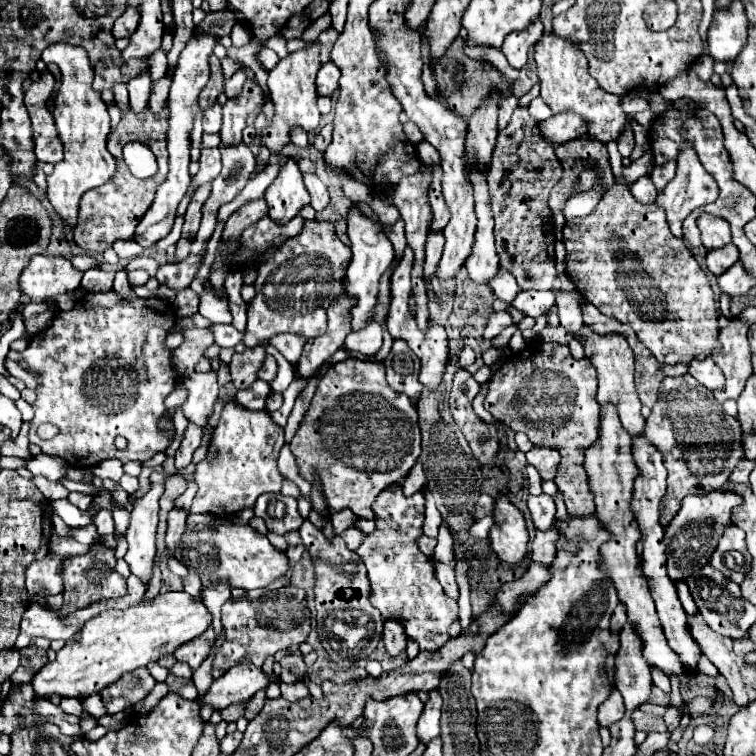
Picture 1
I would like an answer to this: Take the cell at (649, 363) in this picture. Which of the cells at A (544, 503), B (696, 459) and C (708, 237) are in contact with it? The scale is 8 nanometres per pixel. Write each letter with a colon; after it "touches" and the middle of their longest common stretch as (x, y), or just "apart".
A: apart
B: touches (661, 382)
C: apart

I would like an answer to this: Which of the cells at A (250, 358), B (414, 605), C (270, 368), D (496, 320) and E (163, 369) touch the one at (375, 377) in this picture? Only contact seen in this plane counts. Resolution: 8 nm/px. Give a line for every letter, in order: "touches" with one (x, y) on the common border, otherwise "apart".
A: apart
B: touches (373, 502)
C: apart
D: apart
E: apart

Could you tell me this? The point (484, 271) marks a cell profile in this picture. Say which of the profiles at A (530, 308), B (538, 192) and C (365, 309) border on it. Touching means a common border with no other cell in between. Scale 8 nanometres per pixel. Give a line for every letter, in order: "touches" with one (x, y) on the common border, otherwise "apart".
A: apart
B: touches (493, 222)
C: apart

